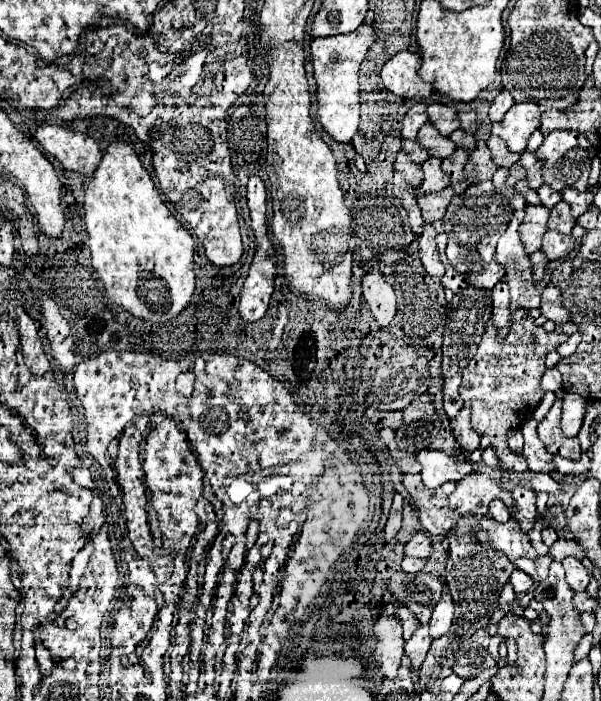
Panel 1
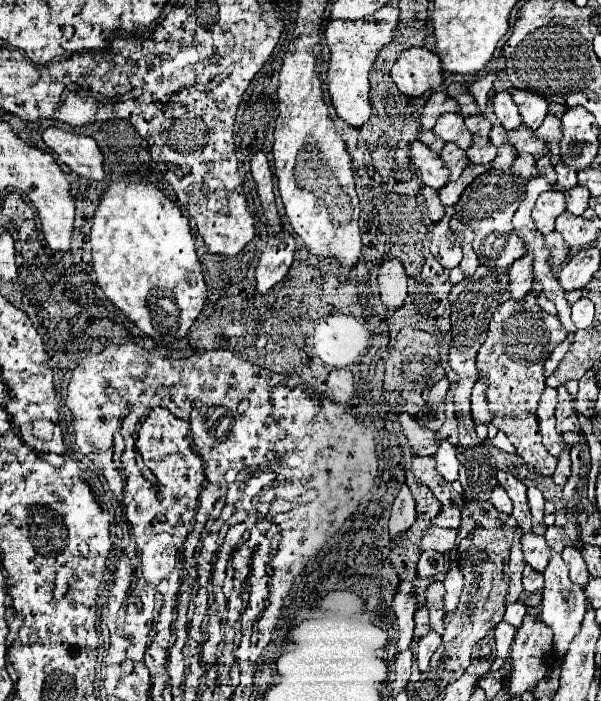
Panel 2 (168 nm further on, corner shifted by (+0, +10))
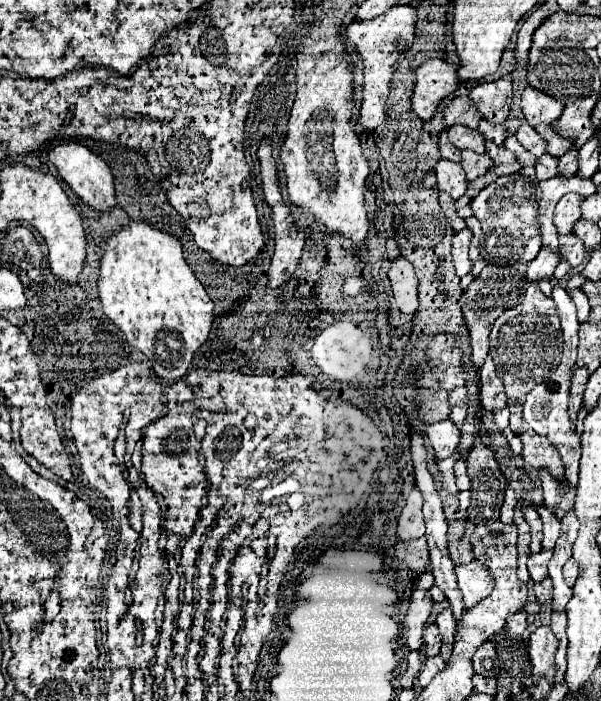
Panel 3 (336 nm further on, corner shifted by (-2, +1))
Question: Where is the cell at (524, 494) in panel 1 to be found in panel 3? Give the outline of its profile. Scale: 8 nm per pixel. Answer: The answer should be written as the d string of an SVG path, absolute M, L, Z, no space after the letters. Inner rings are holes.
M538 506L538 514L540 514L542 524L544 524L542 546L544 546L544 550L552 550L556 540L558 540L558 534L560 534L560 520L546 506Z

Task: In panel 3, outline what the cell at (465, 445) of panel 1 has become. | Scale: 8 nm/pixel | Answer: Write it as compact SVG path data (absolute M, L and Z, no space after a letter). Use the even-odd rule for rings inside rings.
M486 358L482 372L480 372L480 404L488 412L502 410L506 404L506 394L502 380L494 372L494 362Z

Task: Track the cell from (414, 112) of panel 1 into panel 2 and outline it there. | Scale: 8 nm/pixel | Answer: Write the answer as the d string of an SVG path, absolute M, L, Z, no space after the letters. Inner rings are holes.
M442 89L442 91L436 91L436 93L432 93L432 97L428 99L428 103L424 105L424 113L422 113L422 117L420 117L420 125L422 125L422 129L432 129L434 125L436 125L436 119L440 117L440 115L444 115L444 113L458 113L458 101L456 99L452 99L450 95L448 95L448 91L446 89Z

